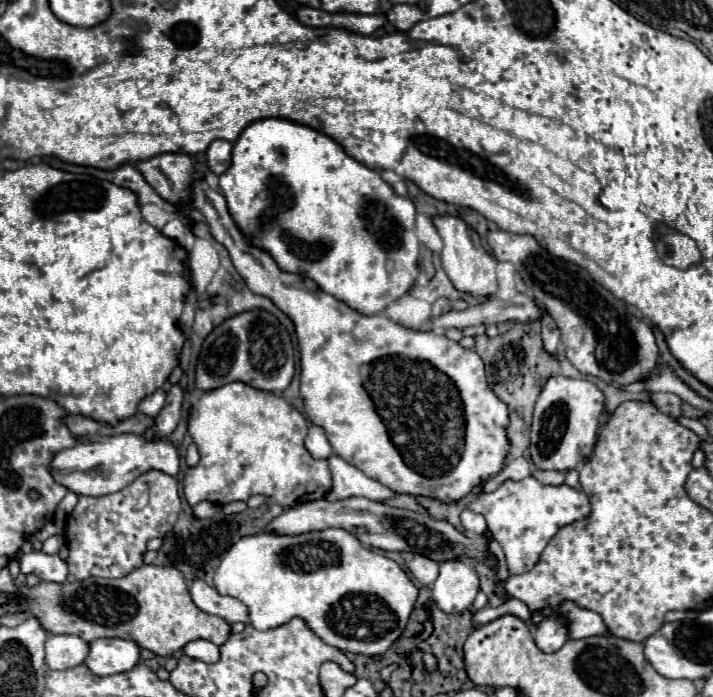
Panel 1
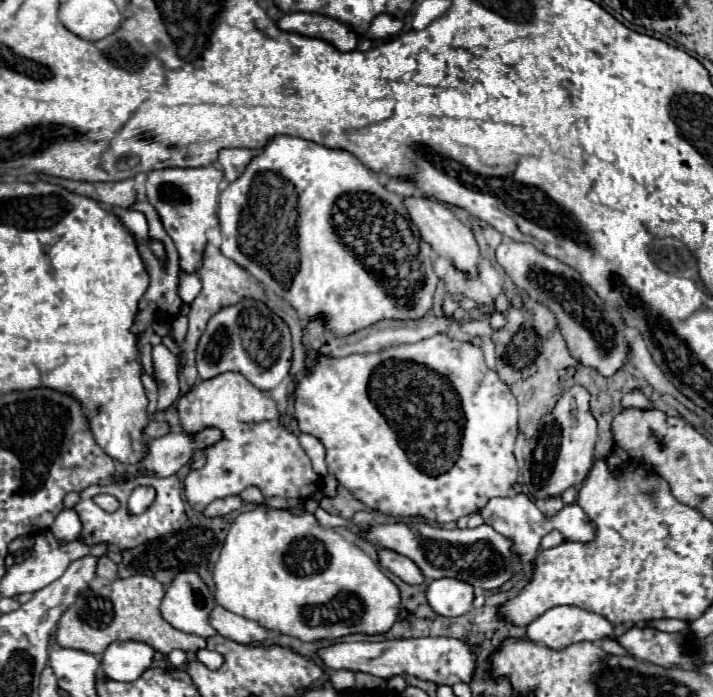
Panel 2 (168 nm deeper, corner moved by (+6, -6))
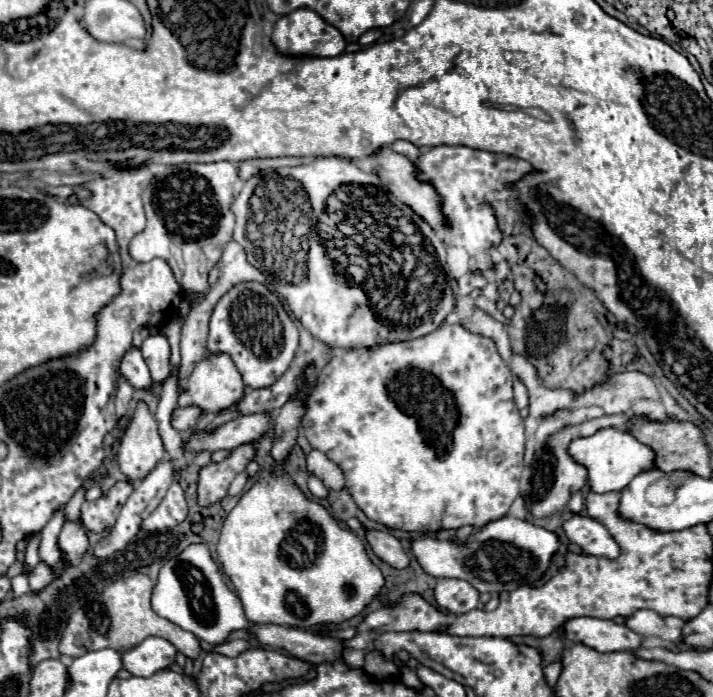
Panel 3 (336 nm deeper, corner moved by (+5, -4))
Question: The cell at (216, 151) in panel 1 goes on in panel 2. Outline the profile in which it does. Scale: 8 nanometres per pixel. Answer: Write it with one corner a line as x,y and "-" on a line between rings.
247,148
221,150
219,166
225,172
225,180
235,182
235,178
239,178
239,174
243,174
243,170
247,168
247,162
251,162
251,158
255,158
255,154
257,154
255,150
247,150

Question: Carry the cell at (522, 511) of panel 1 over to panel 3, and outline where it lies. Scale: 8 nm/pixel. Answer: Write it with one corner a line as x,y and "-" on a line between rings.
574,514
564,522
564,532
570,542
578,544
586,554
616,558
620,554
618,544
612,540
608,530
584,514

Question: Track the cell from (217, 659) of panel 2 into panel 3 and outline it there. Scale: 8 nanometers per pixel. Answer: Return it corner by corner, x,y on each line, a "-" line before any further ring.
228,640
228,642
222,642
218,646
214,646
210,652
216,652
216,654
222,654
222,656
228,656
228,658
234,658
238,654
242,654
244,650
248,648
248,642
246,640

